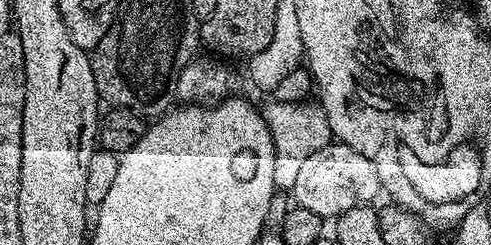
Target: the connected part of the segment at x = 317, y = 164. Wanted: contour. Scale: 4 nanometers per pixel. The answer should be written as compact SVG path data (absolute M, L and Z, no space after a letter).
M332 143L321 147L321 151L309 155L309 159L301 163L293 190L293 201L298 208L313 211L313 215L334 219L364 202L374 202L378 193L381 193L381 186L375 164L347 145Z

